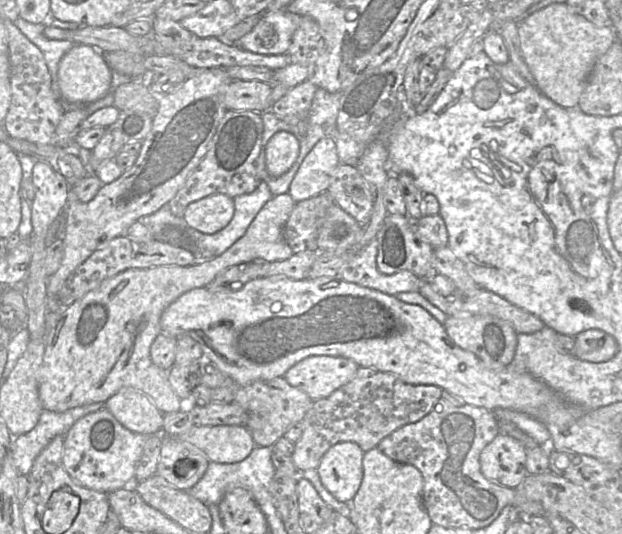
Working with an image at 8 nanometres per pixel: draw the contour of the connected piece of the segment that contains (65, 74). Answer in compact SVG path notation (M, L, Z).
M74 44L58 65L57 83L63 99L70 103L92 103L111 89L112 70L102 52L87 44Z

